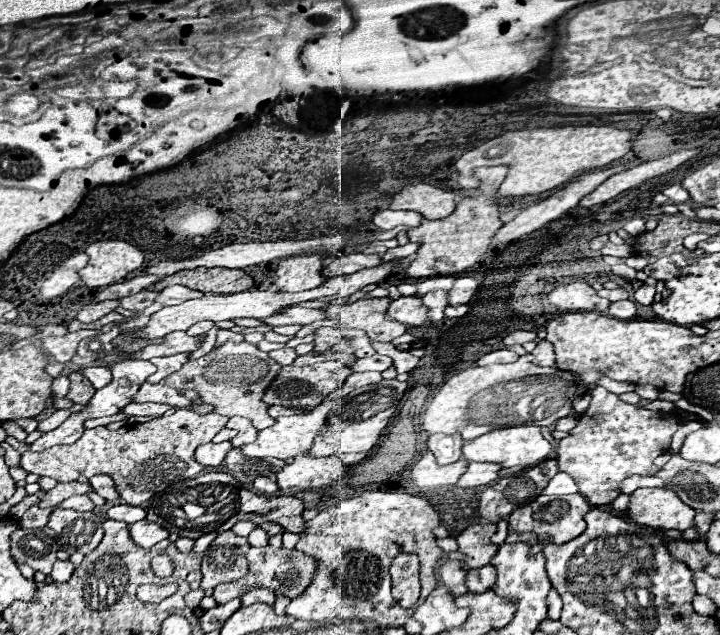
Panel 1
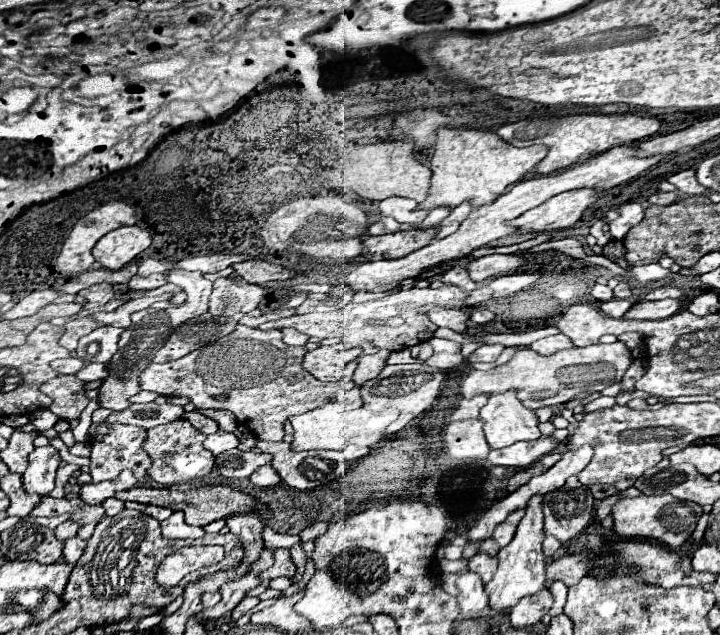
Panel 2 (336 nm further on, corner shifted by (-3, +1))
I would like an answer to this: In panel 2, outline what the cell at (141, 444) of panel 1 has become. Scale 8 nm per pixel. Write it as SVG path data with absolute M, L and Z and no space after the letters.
M184 418L150 428L146 438L146 452L152 458L152 468L148 470L150 478L160 486L172 486L180 482L192 482L210 474L210 470L214 468L214 454L202 446L204 438L206 436Z

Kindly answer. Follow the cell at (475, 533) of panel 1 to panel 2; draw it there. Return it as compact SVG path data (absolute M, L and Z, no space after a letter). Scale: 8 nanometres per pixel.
M516 510L516 512L512 512L496 530L494 530L494 534L492 534L492 538L500 544L500 546L506 546L506 544L510 544L510 540L514 538L514 532L516 532L516 526L518 526L518 522L520 522L520 518L524 516L524 510Z

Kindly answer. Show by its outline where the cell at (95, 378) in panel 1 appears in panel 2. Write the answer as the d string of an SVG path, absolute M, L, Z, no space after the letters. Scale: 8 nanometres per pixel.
M68 356L68 358L54 360L50 366L52 366L58 374L76 374L76 372L84 366L84 360L76 358L76 356Z

